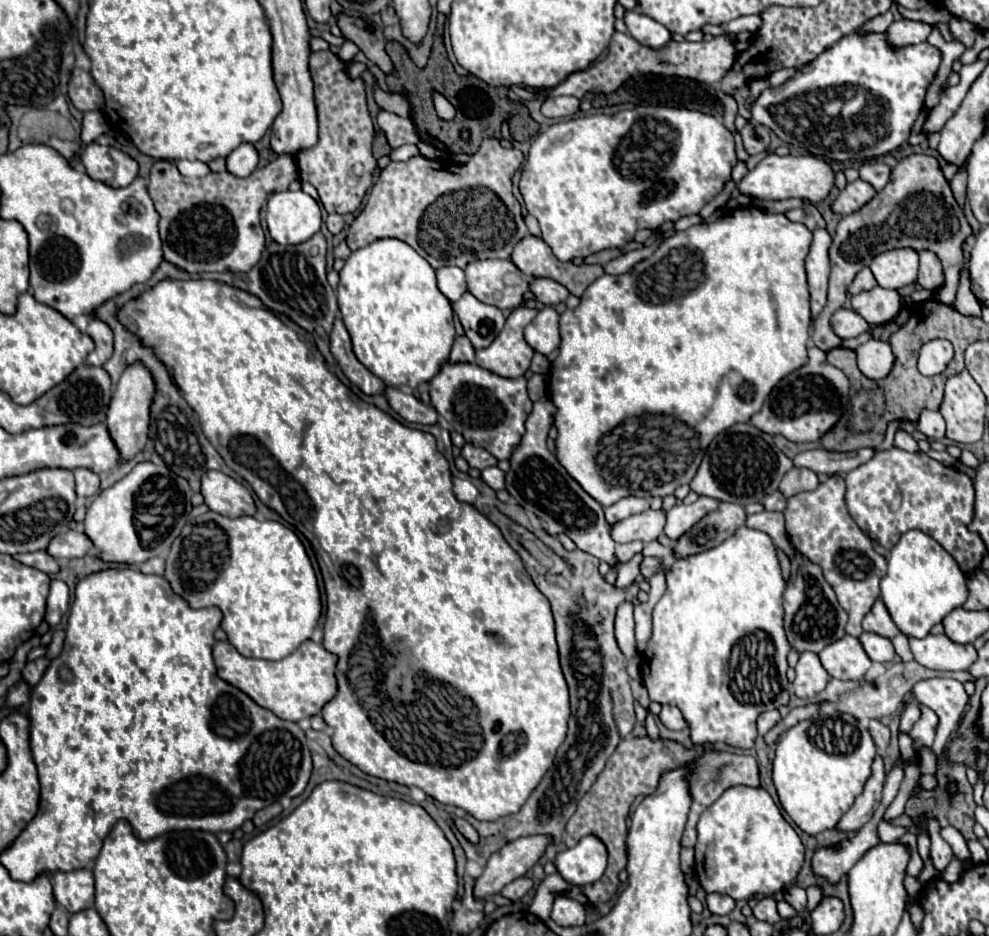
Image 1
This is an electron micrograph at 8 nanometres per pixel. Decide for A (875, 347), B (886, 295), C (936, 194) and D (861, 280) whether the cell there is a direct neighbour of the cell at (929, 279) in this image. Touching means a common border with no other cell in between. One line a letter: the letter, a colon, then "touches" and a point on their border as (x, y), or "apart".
A: apart
B: apart
C: touches (941, 265)
D: apart

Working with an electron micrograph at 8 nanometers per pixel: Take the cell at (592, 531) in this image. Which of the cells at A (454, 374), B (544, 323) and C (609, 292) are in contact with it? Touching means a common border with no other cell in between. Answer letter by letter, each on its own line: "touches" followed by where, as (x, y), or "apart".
A: touches (524, 431)
B: apart
C: touches (577, 481)

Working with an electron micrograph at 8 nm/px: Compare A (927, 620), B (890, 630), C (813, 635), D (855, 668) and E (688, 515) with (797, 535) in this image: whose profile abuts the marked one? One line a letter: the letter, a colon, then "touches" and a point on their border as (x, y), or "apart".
A: touches (882, 578)
B: touches (867, 613)
C: touches (835, 595)
D: touches (852, 635)
E: apart

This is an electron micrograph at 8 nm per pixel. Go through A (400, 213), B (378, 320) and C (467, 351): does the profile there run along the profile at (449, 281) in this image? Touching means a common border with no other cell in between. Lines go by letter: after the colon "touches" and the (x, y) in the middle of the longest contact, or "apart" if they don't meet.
A: touches (450, 265)
B: touches (439, 289)
C: apart

